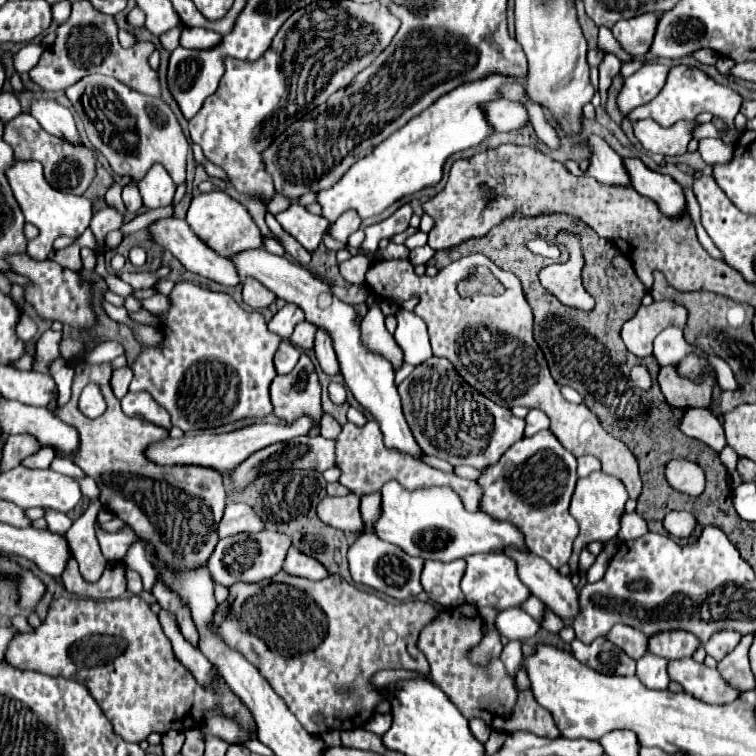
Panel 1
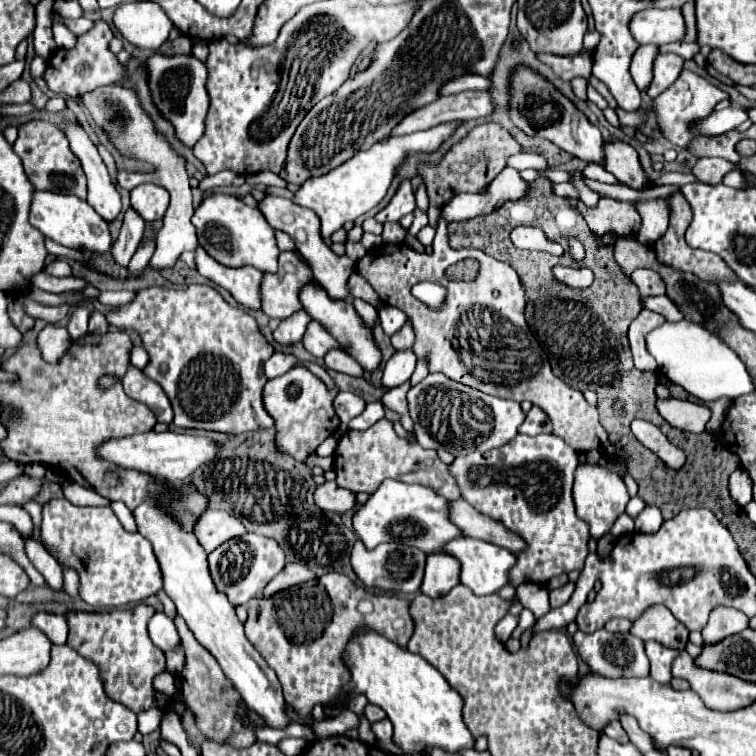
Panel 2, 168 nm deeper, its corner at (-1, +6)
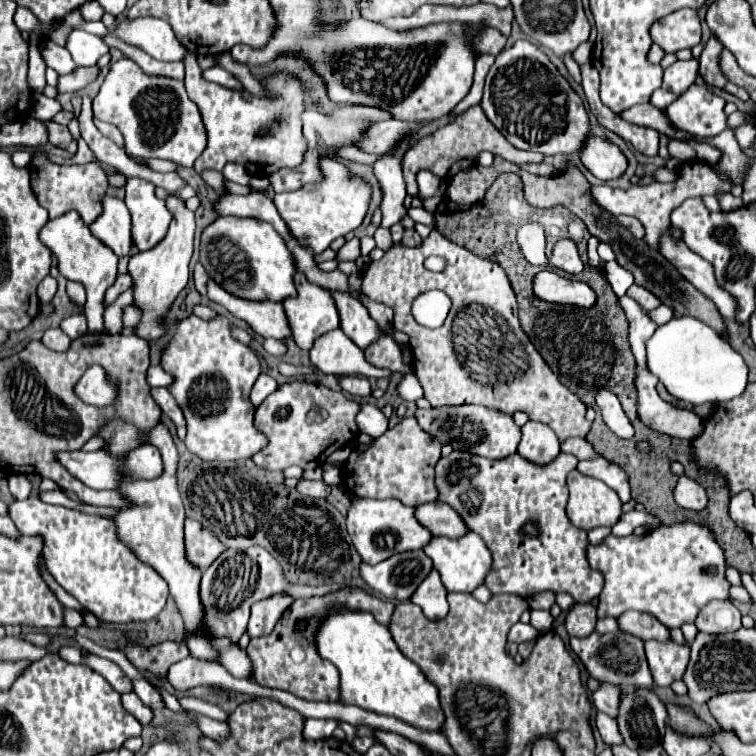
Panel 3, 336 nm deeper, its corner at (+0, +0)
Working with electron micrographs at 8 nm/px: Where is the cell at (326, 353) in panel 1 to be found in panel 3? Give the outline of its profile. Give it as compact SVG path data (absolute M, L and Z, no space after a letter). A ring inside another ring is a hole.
M342 376L338 378L342 390L356 394L356 396L368 396L370 394L370 382L364 376Z

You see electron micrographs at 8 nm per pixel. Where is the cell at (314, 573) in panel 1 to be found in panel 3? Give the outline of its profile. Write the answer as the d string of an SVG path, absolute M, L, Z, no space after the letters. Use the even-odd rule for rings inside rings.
M276 594L270 596L268 600L260 600L256 604L252 604L252 614L250 614L250 622L248 622L248 634L250 638L254 636L266 636L272 632L272 628L276 626L278 618L282 616L282 612L294 602L294 598L290 594Z

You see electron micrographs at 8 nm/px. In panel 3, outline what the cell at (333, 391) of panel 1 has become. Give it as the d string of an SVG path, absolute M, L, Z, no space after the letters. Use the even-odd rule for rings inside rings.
M360 404L360 412L356 414L356 424L360 432L370 434L374 438L382 436L388 430L388 418L384 418L384 414L372 404Z

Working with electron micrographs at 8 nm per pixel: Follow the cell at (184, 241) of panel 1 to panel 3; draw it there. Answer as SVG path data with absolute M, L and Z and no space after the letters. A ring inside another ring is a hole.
M212 278L208 280L208 298L222 304L236 318L246 320L252 326L252 330L262 338L284 340L290 336L282 304L276 304L272 300L260 300L260 304L236 300L236 296L228 296L228 292L224 292L224 288L220 288Z

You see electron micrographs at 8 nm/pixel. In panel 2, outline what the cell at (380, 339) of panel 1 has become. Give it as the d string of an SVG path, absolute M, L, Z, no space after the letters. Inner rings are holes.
M413 350L395 352L391 356L391 366L385 366L385 370L383 370L383 386L397 388L397 386L405 384L415 370L415 362L417 362L417 358L415 358Z

